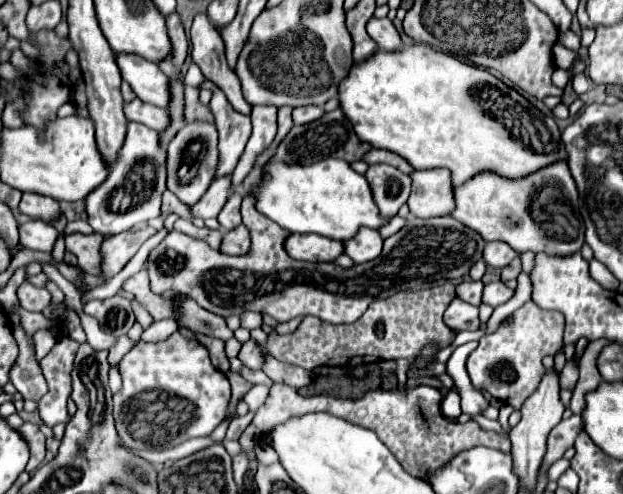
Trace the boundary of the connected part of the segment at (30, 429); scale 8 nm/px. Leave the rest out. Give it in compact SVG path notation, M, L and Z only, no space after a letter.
M25 422L19 432L23 434L23 438L27 440L29 448L31 448L31 458L29 458L29 464L27 464L27 472L33 472L41 460L45 458L45 436L41 434L39 430L39 424L31 424L31 422Z

